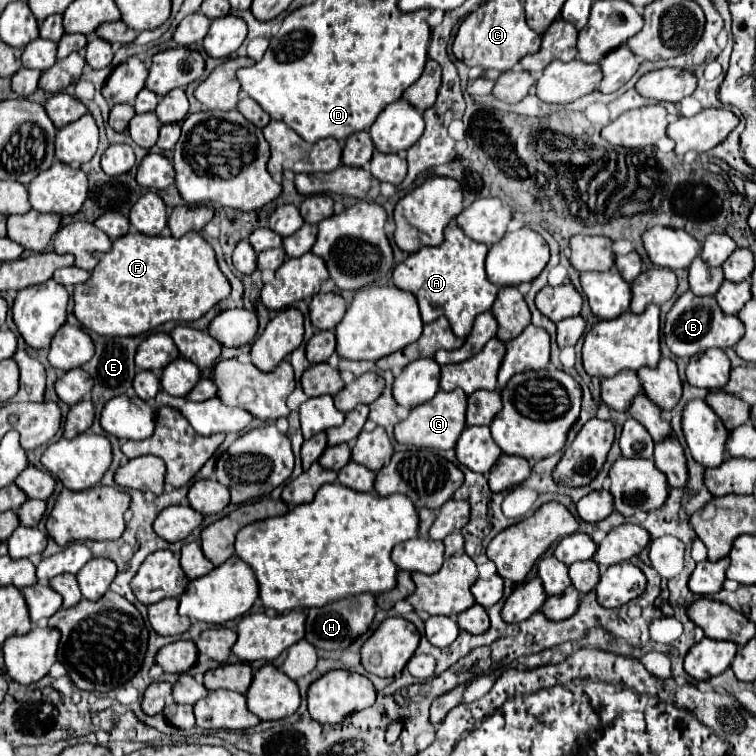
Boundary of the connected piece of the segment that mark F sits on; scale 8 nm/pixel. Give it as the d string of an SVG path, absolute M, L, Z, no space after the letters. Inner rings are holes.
M138 231L126 233L112 243L112 249L98 253L94 275L74 287L74 315L90 331L110 337L134 337L156 329L166 321L196 321L210 311L218 301L230 295L230 283L216 263L214 249L198 231L190 231L180 239L148 237Z

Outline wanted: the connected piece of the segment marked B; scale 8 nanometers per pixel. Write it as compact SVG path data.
M686 291L684 295L680 295L676 299L676 303L672 305L672 309L666 315L664 339L666 339L668 349L676 357L688 359L706 349L712 349L712 347L726 349L726 347L736 345L738 337L742 337L742 323L738 321L736 315L722 313L722 309L718 309L718 303L714 301L714 297L698 297L690 291Z

